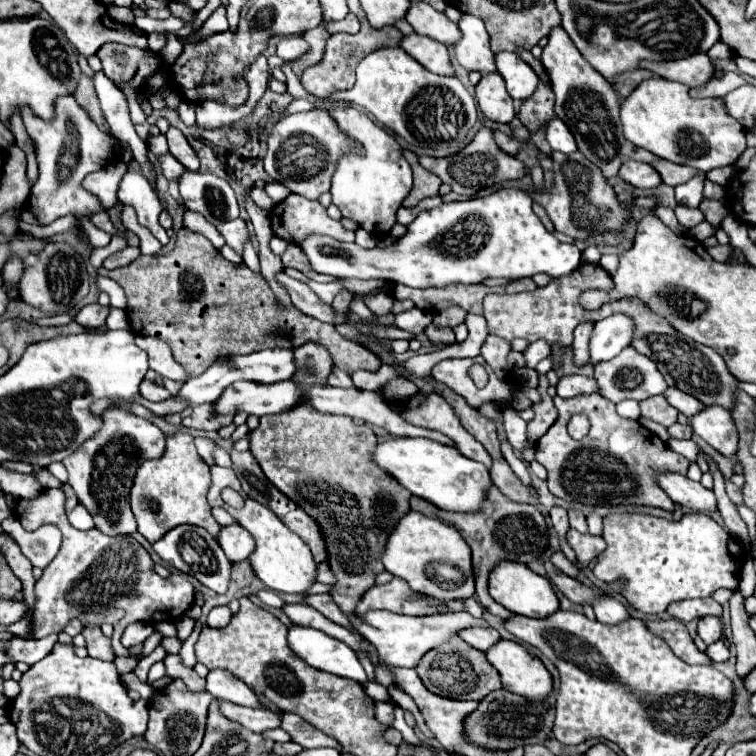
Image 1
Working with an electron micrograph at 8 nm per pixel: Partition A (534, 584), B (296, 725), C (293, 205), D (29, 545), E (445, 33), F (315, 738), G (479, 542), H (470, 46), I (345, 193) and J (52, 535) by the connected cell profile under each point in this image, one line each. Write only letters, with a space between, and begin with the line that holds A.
A
B F
C
D J
E
G
H
I

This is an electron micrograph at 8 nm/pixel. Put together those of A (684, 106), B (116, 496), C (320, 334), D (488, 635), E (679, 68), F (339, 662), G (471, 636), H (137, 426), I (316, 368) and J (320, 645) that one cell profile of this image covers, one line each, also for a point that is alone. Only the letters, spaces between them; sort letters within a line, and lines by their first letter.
A
B H
C
D G
E
F J
I

